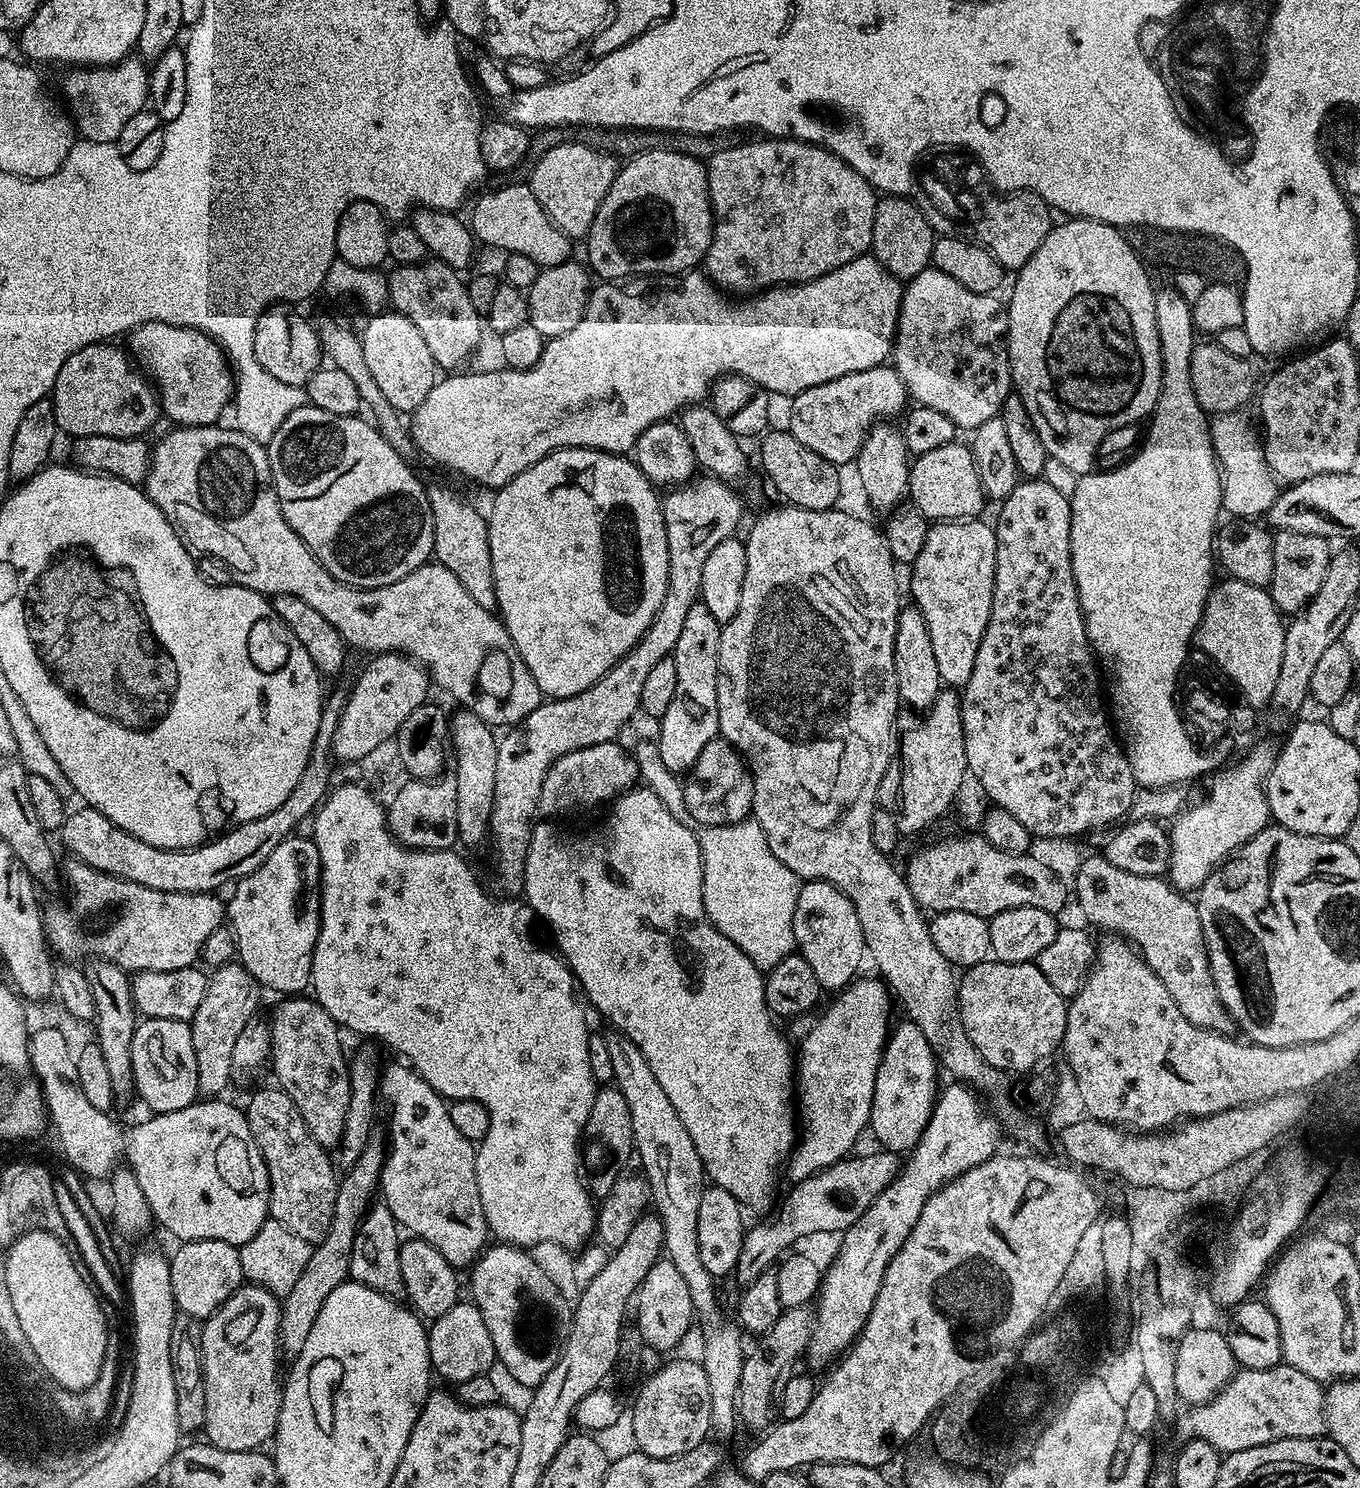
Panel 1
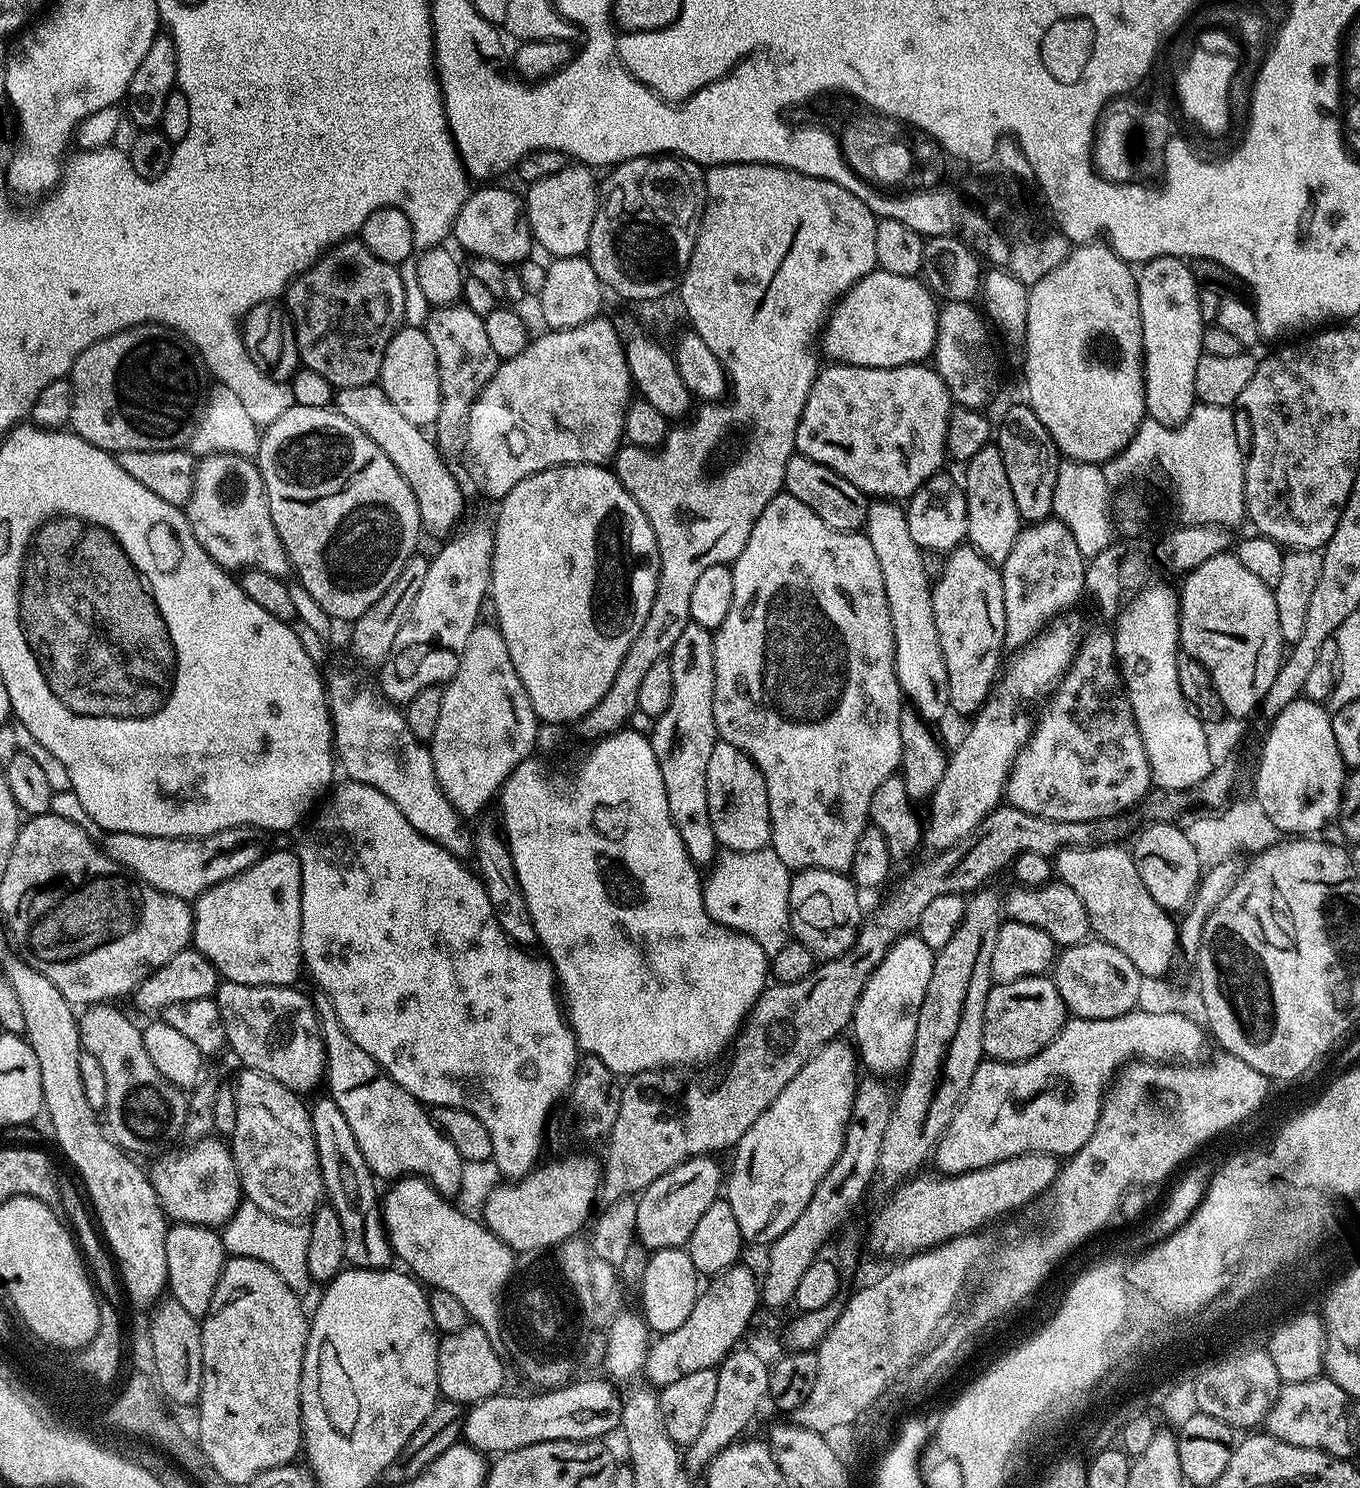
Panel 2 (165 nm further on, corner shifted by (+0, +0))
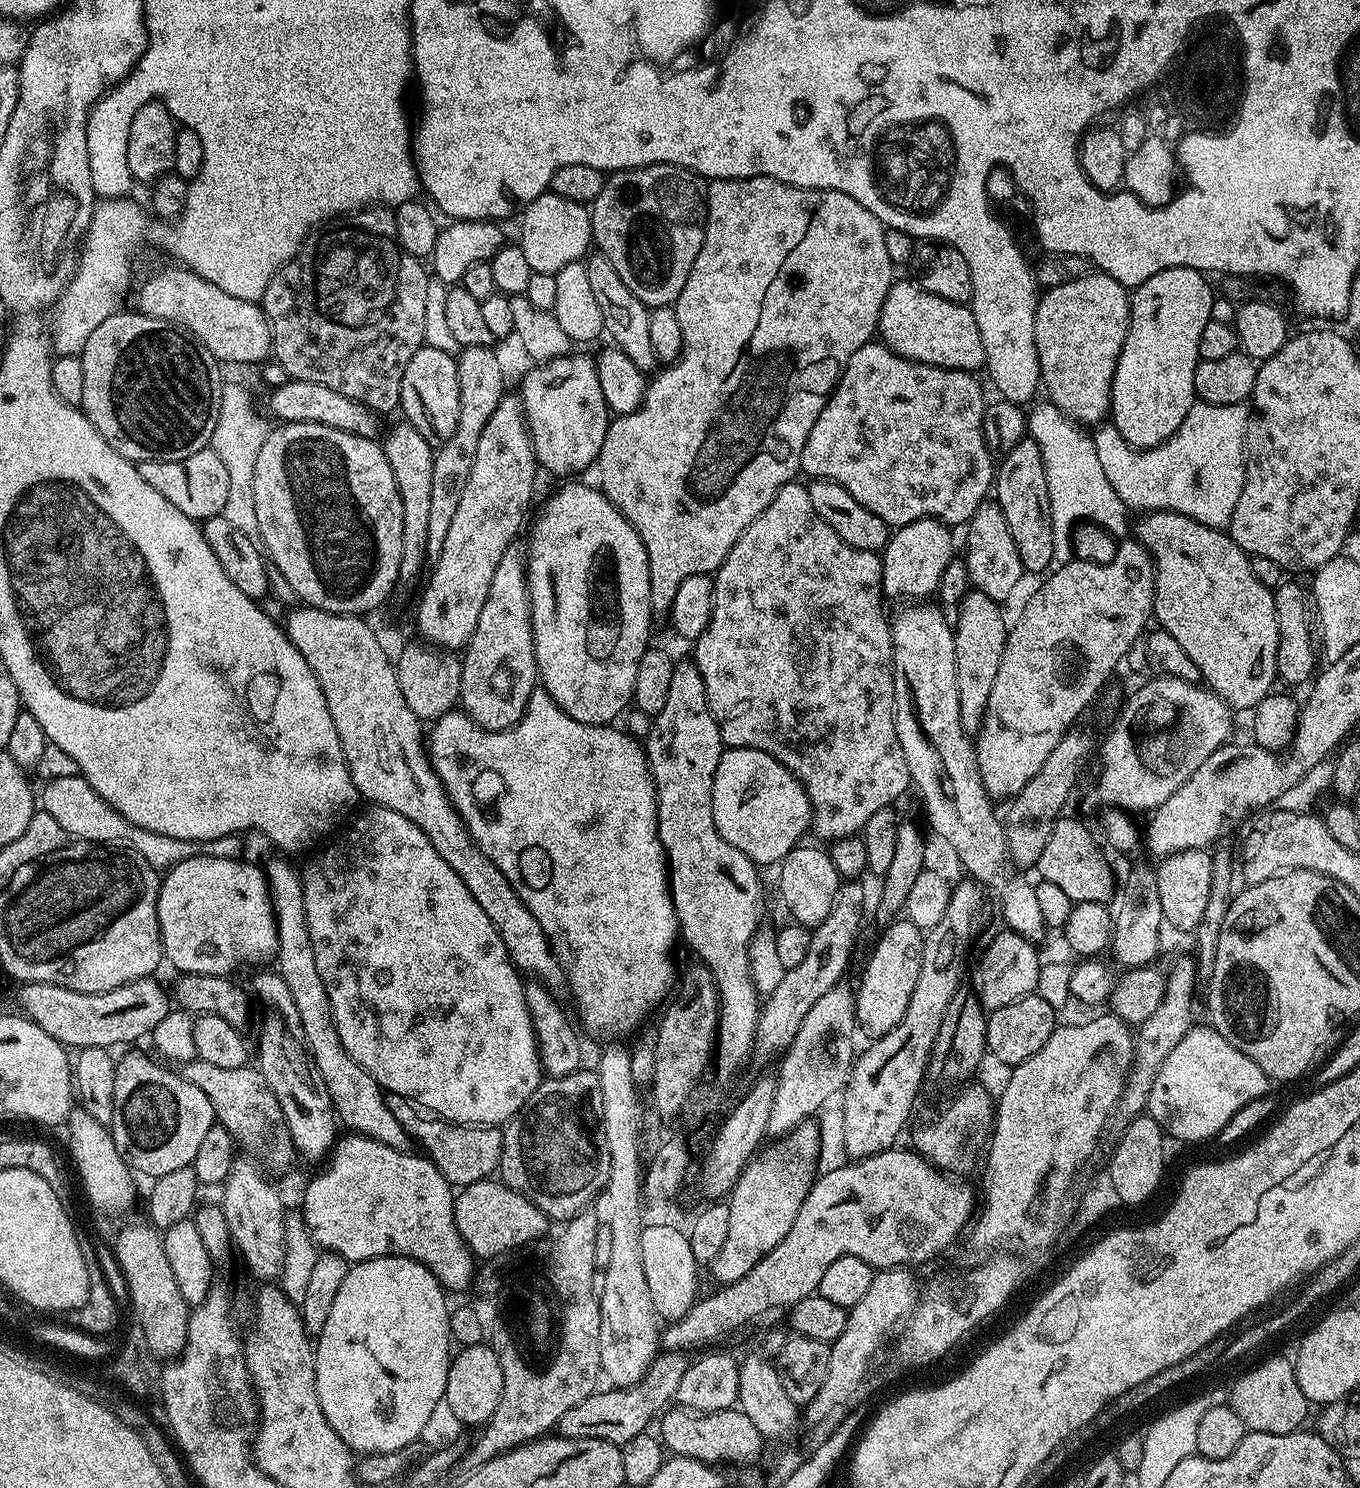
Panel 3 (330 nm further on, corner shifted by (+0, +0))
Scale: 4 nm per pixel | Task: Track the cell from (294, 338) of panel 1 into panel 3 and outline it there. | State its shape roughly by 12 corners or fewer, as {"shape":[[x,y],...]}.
{"shape":[[176,262],[135,289],[141,316],[189,332],[221,365],[259,366],[272,331]]}

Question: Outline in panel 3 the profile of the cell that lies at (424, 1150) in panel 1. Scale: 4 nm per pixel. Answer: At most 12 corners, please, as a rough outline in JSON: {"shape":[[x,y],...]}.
{"shape":[[266,864],[275,971],[345,1129],[403,1149],[385,1089],[342,1046],[314,962],[304,882]]}

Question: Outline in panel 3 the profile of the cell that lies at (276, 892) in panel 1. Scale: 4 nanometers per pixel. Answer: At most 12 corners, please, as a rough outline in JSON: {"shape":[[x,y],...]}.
{"shape":[[195,856],[160,881],[160,947],[228,976],[278,946],[263,867]]}

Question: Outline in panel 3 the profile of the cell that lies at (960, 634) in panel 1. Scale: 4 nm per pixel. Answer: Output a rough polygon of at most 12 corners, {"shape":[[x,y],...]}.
{"shape":[[970,590],[954,616],[958,706],[979,733],[1009,625]]}

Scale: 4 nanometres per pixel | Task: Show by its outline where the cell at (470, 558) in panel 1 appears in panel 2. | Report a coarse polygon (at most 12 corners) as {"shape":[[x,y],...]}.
{"shape":[[379,383],[335,389],[334,407],[394,462],[420,527],[447,537],[464,492],[425,429]]}

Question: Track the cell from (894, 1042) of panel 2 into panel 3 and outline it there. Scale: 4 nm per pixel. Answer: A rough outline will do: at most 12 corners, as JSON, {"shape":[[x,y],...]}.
{"shape":[[907,918],[873,946],[856,1023],[868,1038],[902,1022],[925,937]]}

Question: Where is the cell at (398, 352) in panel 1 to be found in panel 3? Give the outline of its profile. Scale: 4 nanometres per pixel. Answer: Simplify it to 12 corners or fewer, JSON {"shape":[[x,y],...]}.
{"shape":[[419,348],[399,411],[433,446],[458,427],[457,357]]}

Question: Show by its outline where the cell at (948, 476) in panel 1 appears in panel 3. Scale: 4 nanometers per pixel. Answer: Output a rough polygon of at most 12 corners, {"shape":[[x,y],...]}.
{"shape":[[901,524],[882,550],[885,597],[928,598],[950,566],[953,529]]}

